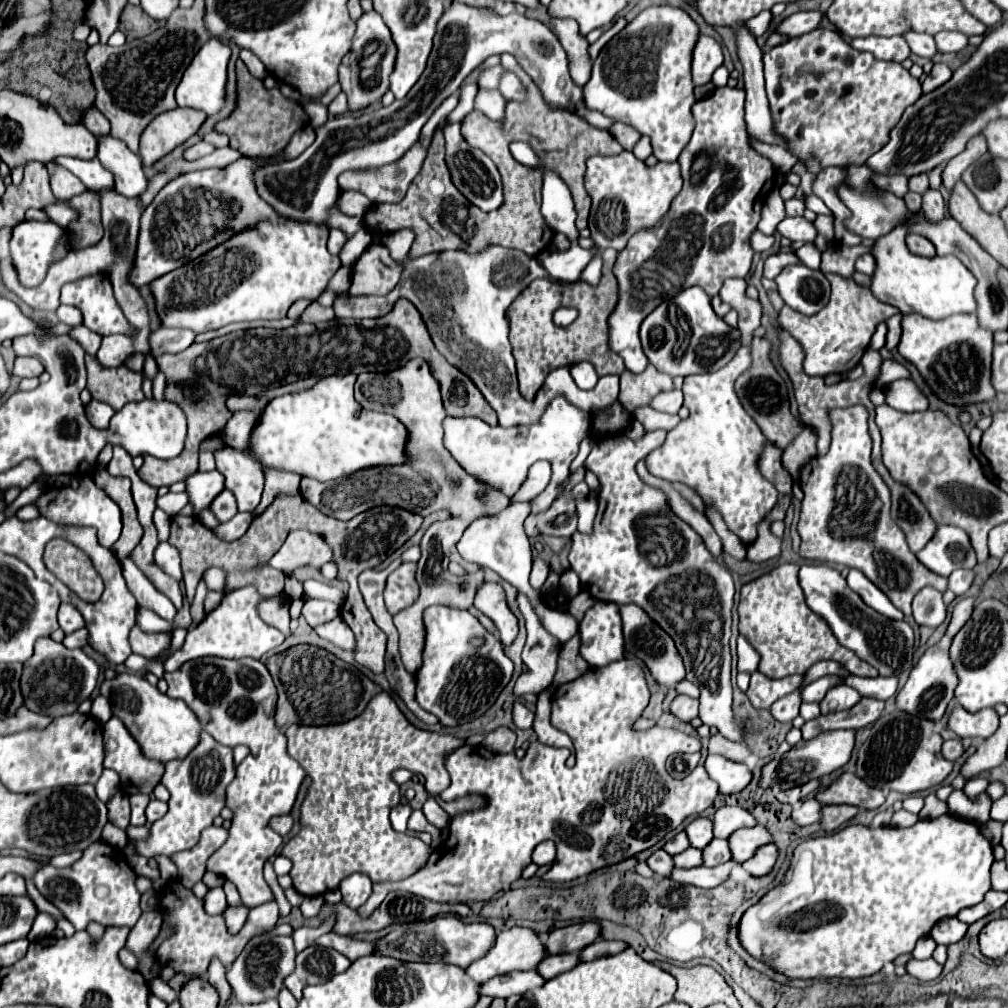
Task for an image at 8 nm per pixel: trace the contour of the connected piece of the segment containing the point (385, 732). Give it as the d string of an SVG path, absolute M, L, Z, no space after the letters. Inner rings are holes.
M390 693L376 695L368 703L366 711L348 723L326 725L326 727L290 725L286 729L286 737L288 737L288 753L308 771L308 777L312 779L308 797L302 803L302 817L300 817L302 829L294 839L290 839L282 847L282 855L292 859L294 863L290 877L294 881L296 891L300 891L306 897L334 891L338 889L340 881L352 873L364 873L374 883L400 881L414 875L414 871L420 871L426 865L432 847L424 845L416 837L408 837L406 833L396 833L390 825L388 815L402 799L400 785L396 785L392 773L402 767L410 769L412 773L420 773L428 783L428 795L440 795L450 785L450 777L444 771L444 757L452 749L462 747L464 745L462 739L414 727L402 715Z

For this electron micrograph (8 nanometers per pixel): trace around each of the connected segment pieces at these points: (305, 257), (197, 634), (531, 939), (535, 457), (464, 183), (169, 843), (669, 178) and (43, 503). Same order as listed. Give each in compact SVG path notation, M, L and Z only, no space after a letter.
M282 217L278 223L264 221L206 255L174 269L152 283L158 313L164 327L186 327L196 333L220 329L236 321L282 319L298 299L316 301L340 265L352 267L370 245L372 235L358 231L342 249L340 259L326 249L328 227L298 223Z
M246 585L226 593L220 605L214 611L210 611L194 631L188 631L184 645L164 661L164 669L172 673L178 671L178 667L182 667L186 661L206 655L216 655L224 659L262 659L266 653L278 649L282 645L278 643L278 629L264 623L258 615L258 603L262 603L264 599L266 597L262 597L254 585Z
M512 927L498 933L494 947L484 957L470 963L466 973L470 975L470 979L482 985L496 975L536 969L544 953L544 945L532 929Z
M556 395L552 403L542 413L542 419L530 427L502 427L488 425L478 417L446 417L444 433L446 433L446 449L456 457L470 475L476 479L500 489L504 495L512 497L526 481L528 469L540 461L548 459L552 463L552 481L550 487L542 495L536 497L534 513L544 511L558 497L558 483L562 483L570 475L570 465L578 455L580 441L590 435L592 415L574 407L564 395Z
M450 123L444 127L444 137L446 137L446 165L450 169L452 175L452 183L458 187L458 191L476 207L480 207L482 211L492 211L496 207L502 205L504 197L502 197L502 179L498 169L494 167L492 159L478 151L476 147L470 147L466 143L466 139L462 139L460 133L460 123Z
M208 733L202 735L202 743L198 743L198 747L186 759L166 763L162 785L170 791L170 809L150 827L150 837L146 841L132 841L134 853L154 859L156 855L170 857L178 851L192 849L198 843L200 833L210 827L226 807L226 787L234 781L234 771L232 749L220 745Z
M622 151L614 157L590 157L586 161L586 191L592 197L592 209L588 219L590 239L600 249L616 249L622 251L628 239L642 229L650 229L660 223L660 219L670 209L674 195L682 189L680 165L678 163L662 163L658 161L654 167L648 167L644 161L636 159L634 153Z
M82 477L76 491L72 487L48 487L48 491L36 501L36 505L46 519L52 519L56 523L94 527L98 531L98 541L104 547L112 547L120 537L122 531L120 507L102 489L98 489L90 477Z

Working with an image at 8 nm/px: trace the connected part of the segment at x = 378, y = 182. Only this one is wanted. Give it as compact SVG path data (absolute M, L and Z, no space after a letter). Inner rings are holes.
M420 138L402 159L392 165L384 165L380 171L366 173L366 171L346 171L338 177L340 189L360 191L372 203L398 203L402 195L406 195L410 183L420 172L423 147Z

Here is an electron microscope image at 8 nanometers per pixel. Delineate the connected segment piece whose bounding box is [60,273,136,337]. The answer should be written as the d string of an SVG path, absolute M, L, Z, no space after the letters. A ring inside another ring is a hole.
M98 273L98 275L90 275L72 283L66 283L61 290L60 302L64 305L72 305L78 307L82 311L84 317L84 325L106 337L106 335L114 335L114 333L122 333L126 337L136 337L136 327L126 319L122 307L118 307L118 301L114 299L114 291L112 291L112 283L108 279L108 275Z

